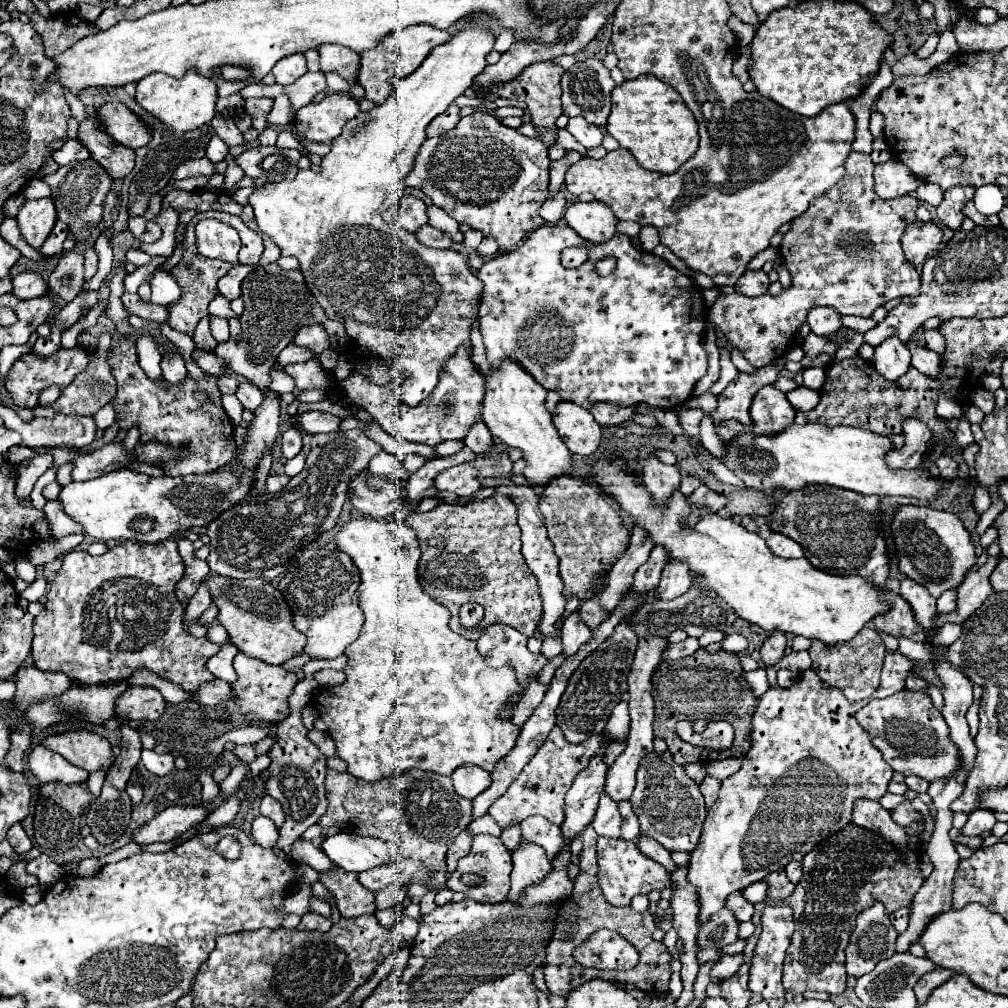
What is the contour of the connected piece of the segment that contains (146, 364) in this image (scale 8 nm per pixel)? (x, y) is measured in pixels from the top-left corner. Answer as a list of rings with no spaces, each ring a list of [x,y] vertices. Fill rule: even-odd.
[[[142,334],[142,336],[138,336],[136,348],[138,348],[138,362],[140,362],[142,370],[146,372],[146,376],[152,378],[152,382],[164,384],[162,382],[162,368],[160,368],[162,350],[158,348],[156,340],[150,334]]]

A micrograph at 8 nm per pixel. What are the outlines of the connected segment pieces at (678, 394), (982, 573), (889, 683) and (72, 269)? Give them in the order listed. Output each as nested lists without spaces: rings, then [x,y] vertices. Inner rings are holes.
[[[562,222],[540,226],[516,250],[486,260],[476,276],[484,282],[478,322],[488,362],[500,362],[504,356],[518,358],[534,374],[536,382],[546,390],[556,390],[564,400],[572,400],[584,408],[604,400],[620,406],[648,402],[670,410],[682,406],[692,396],[694,384],[706,374],[708,360],[702,348],[706,304],[702,290],[664,258],[634,248],[624,234],[614,234],[610,240],[594,244],[580,238]],[[570,246],[580,246],[588,254],[588,260],[578,268],[564,268],[560,262],[562,250]],[[608,254],[618,260],[618,266],[604,278],[594,272],[594,264]]]
[[[988,558],[988,562],[978,570],[978,572],[970,572],[964,582],[958,586],[958,610],[952,614],[938,614],[935,622],[941,626],[947,622],[964,622],[978,606],[982,606],[982,602],[988,598],[992,586],[990,586],[990,574],[996,568],[998,560],[996,558]]]
[[[888,650],[884,668],[882,668],[880,686],[876,688],[876,692],[870,698],[886,698],[886,696],[892,696],[892,694],[904,690],[906,676],[914,670],[914,666],[916,666],[916,660],[906,658],[902,652]]]
[[[66,252],[60,256],[58,266],[52,270],[48,278],[48,288],[60,296],[62,300],[70,302],[84,284],[84,254],[82,252]]]

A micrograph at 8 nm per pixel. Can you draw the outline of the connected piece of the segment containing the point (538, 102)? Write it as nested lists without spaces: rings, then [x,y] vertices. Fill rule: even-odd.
[[[552,60],[548,62],[536,62],[532,66],[526,66],[514,80],[510,82],[498,82],[494,84],[492,92],[500,98],[508,98],[508,100],[522,100],[532,116],[532,124],[536,126],[536,130],[540,132],[540,140],[546,146],[552,146],[558,138],[558,128],[556,128],[556,120],[562,114],[562,104],[560,104],[560,78],[564,74],[564,68],[554,64]]]

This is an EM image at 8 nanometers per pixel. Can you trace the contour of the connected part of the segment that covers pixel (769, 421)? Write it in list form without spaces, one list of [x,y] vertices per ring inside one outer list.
[[[772,384],[758,390],[750,408],[752,420],[766,434],[784,430],[786,424],[794,420],[794,414],[796,410],[790,406],[790,402],[786,402],[784,392],[776,390]]]

